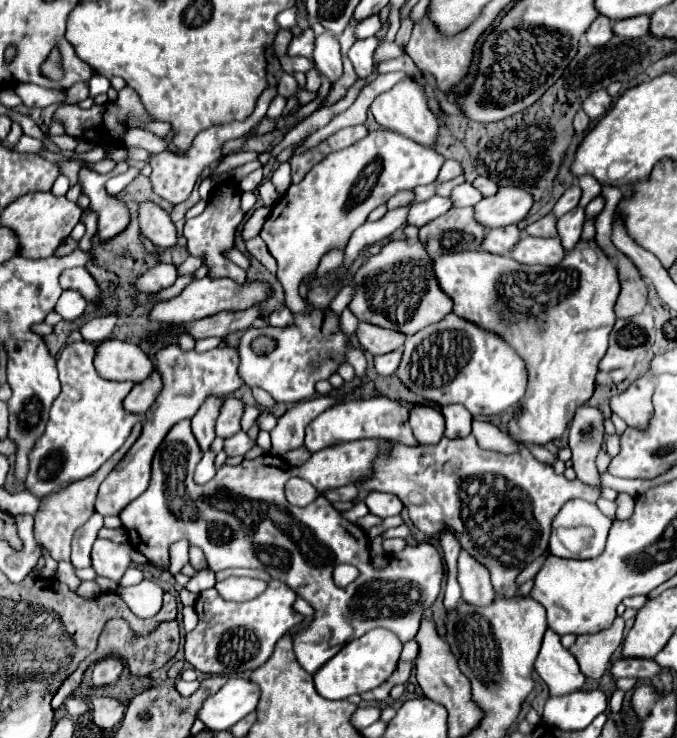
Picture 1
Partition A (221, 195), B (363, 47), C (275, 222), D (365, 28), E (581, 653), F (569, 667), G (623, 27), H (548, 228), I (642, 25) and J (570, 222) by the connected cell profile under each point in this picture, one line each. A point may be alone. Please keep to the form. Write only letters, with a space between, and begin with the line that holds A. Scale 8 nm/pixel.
A
B
C
D
E
F
G I
H
J

